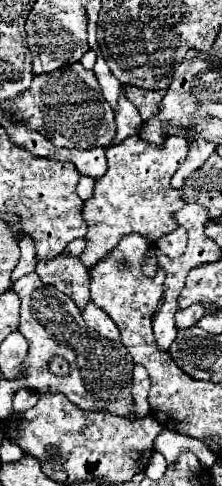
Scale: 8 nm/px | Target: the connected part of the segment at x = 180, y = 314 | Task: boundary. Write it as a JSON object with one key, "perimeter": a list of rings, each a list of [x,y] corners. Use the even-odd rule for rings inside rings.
{"perimeter":[[[194,304],[194,306],[188,306],[184,310],[178,310],[176,312],[176,328],[184,330],[184,328],[190,328],[190,326],[198,324],[202,314],[204,314],[204,306],[200,306],[200,304]]]}

